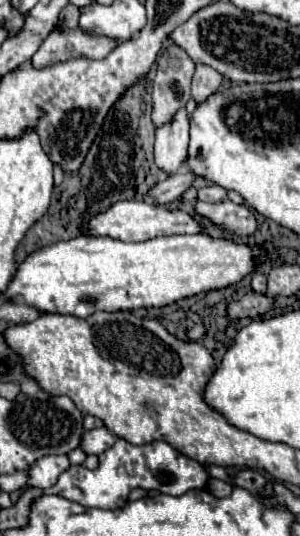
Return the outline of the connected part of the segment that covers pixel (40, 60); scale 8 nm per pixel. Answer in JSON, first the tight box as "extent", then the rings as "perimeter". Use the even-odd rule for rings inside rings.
{"extent":[32,28,116,68],"perimeter":[[[60,28],[42,42],[38,52],[32,56],[34,68],[46,68],[56,62],[66,62],[68,58],[106,58],[114,48],[116,40],[104,36],[90,36],[78,28]]]}

